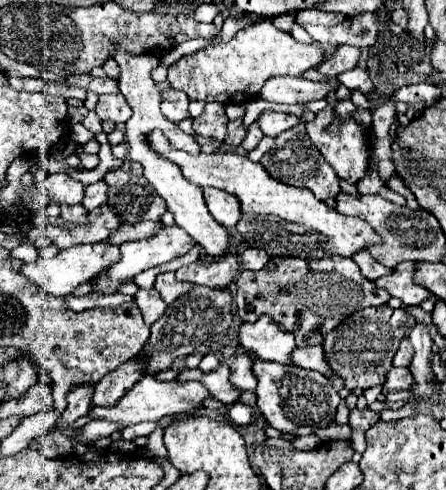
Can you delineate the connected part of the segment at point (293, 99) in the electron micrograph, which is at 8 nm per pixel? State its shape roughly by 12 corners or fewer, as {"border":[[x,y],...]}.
{"border":[[267,79],[259,97],[305,105],[323,99],[339,81]]}

